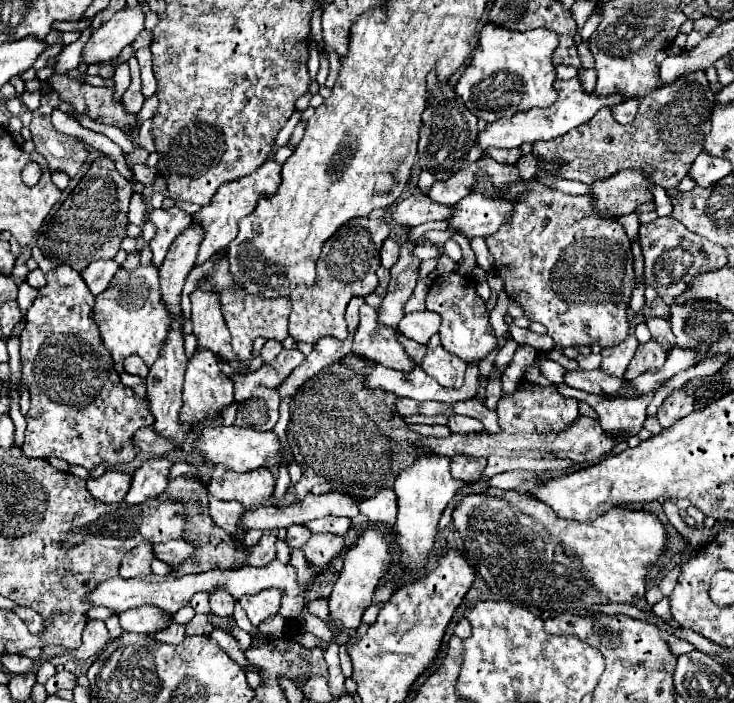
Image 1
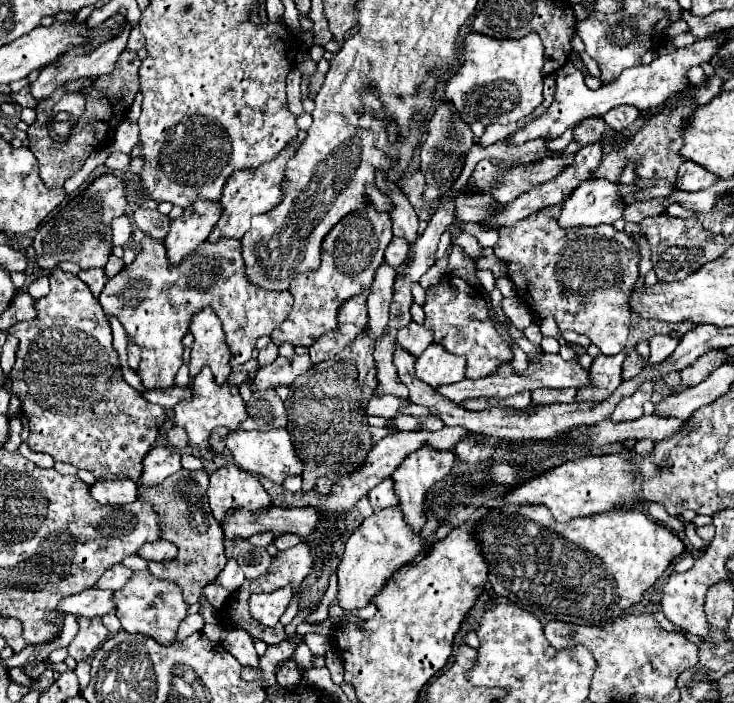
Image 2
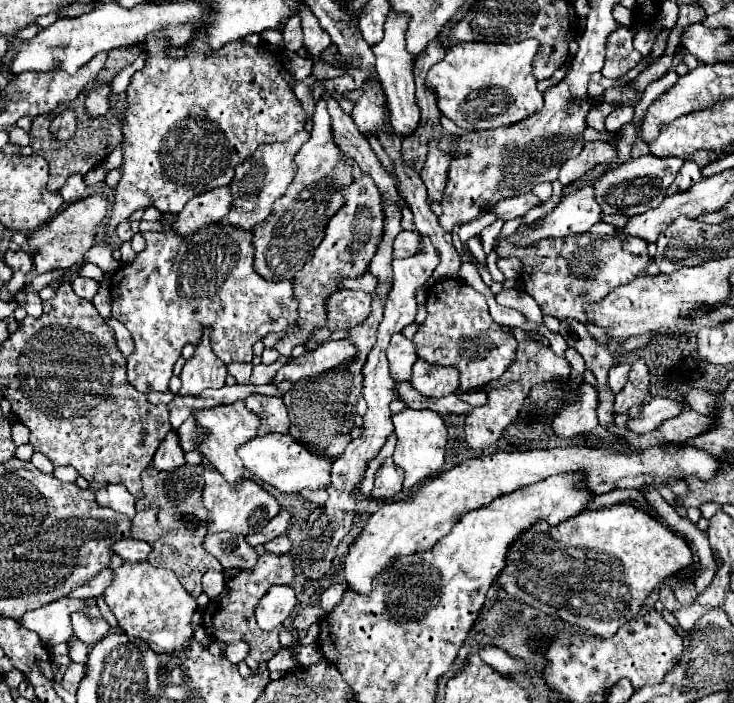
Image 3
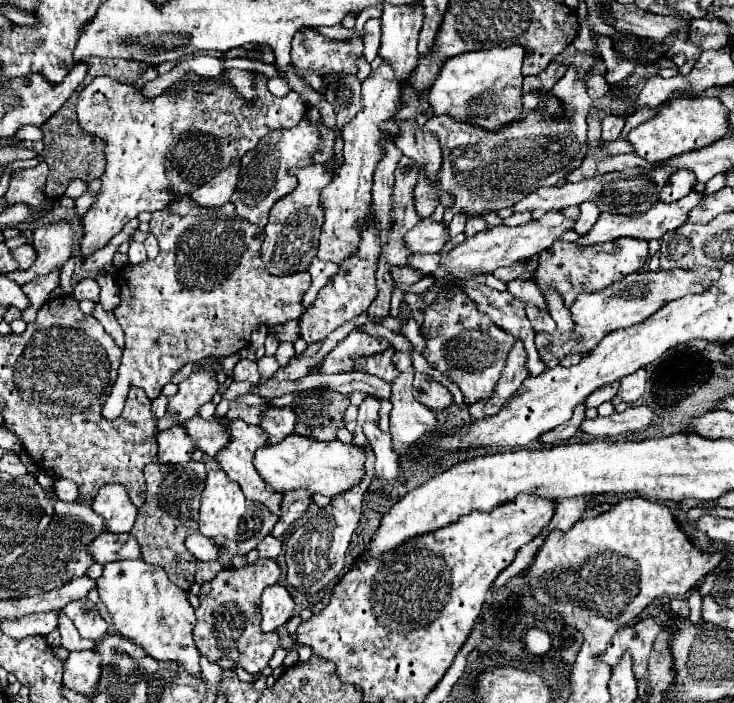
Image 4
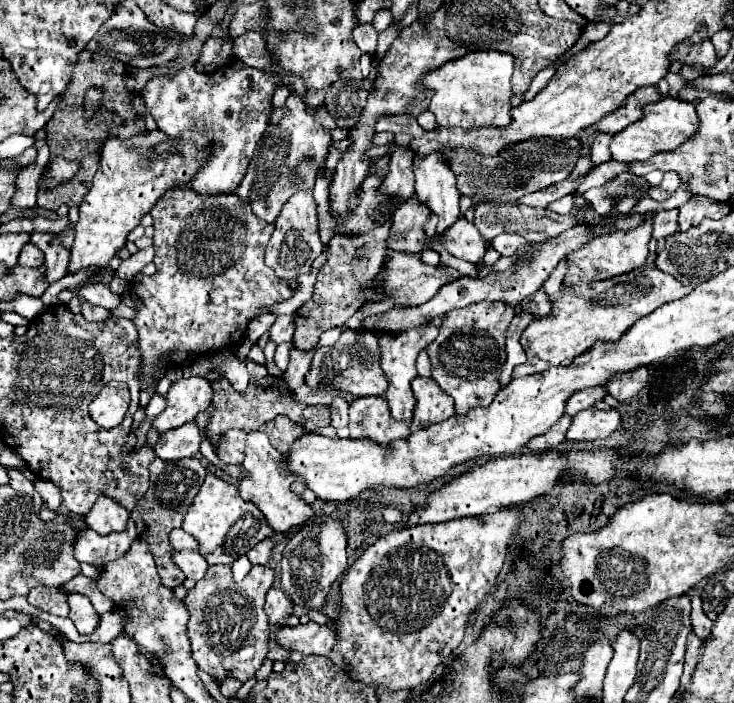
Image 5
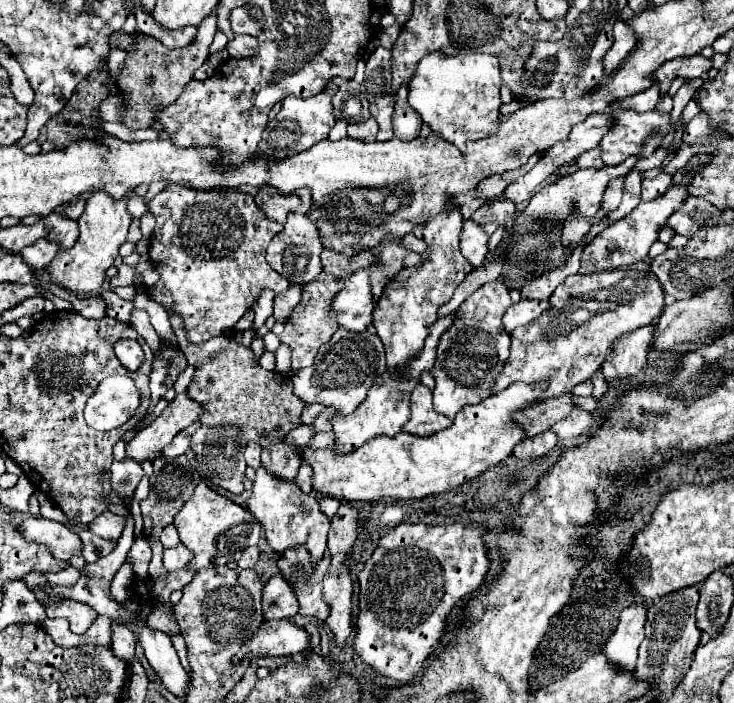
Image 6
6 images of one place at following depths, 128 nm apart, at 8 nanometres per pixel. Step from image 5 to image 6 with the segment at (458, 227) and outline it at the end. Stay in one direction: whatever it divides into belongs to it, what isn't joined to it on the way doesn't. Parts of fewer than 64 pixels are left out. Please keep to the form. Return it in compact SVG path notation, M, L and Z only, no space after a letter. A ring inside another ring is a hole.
M466 220L460 236L460 248L462 254L468 258L468 262L474 268L478 268L488 254L488 234L472 220Z

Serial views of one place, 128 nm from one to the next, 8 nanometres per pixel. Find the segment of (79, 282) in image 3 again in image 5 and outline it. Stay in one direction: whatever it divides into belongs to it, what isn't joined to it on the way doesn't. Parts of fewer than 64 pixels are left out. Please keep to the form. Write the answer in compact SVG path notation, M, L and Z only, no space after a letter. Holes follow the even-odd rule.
M88 282L80 288L80 294L90 302L90 304L96 304L96 306L102 306L106 310L116 310L122 302L122 298L114 292L110 292L108 286L104 284L94 284L94 282Z

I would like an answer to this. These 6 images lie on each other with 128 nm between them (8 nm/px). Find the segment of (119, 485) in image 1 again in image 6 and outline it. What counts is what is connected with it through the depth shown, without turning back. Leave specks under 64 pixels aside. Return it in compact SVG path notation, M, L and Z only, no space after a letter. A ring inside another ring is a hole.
M104 512L98 518L94 518L92 524L88 524L90 532L98 534L104 540L114 540L114 542L120 538L122 528L124 528L124 518L112 512Z

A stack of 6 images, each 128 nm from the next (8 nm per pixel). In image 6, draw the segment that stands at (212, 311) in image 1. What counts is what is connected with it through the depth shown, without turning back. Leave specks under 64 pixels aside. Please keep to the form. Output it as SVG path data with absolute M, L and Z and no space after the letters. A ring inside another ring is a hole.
M176 394L176 398L164 408L162 416L158 416L152 426L138 432L138 436L126 444L126 458L136 460L138 464L162 456L162 450L172 442L172 438L190 426L200 416L200 404L192 402L188 396Z

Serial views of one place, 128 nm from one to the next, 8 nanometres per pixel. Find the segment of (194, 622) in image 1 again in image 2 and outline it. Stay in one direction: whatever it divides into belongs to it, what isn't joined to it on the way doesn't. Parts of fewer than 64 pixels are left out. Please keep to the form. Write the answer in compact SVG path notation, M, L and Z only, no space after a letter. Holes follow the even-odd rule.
M222 628L222 638L220 642L224 644L224 648L228 648L228 652L244 666L244 668L256 668L258 666L258 654L254 650L254 642L252 636L248 636L248 632L238 630L238 628Z

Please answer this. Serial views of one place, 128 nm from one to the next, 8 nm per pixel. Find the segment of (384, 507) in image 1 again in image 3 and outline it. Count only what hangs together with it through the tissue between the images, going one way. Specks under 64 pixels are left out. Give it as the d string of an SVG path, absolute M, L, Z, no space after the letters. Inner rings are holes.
M388 456L376 472L376 484L372 496L388 498L398 494L402 490L402 480L404 480L404 472L400 472L400 468L396 468L396 464L392 462L392 456Z

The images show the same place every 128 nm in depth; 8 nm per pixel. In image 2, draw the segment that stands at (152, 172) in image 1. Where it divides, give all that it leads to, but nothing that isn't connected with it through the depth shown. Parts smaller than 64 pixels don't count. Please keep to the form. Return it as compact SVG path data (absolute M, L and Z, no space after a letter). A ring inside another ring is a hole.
M110 152L106 162L104 162L112 172L126 172L128 164L130 164L130 156L122 154L122 152Z

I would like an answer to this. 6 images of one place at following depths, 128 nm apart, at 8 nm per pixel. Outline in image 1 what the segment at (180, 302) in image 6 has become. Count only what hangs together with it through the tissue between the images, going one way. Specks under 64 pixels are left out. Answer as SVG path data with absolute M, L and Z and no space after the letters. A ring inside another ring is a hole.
M212 256L212 268L210 272L204 274L204 278L198 282L200 290L216 290L216 294L220 296L220 304L222 304L222 316L228 324L228 330L232 334L232 346L234 352L238 356L240 362L248 362L250 354L252 354L252 342L262 336L262 338L272 338L280 342L286 338L286 330L288 330L288 316L290 316L290 298L260 298L260 296L252 296L248 292L244 292L244 288L240 288L240 284L236 284L232 280L232 274L228 270L228 260L226 256ZM148 264L134 270L122 268L120 272L116 272L110 288L96 296L94 320L100 326L104 346L110 350L118 366L126 356L138 354L150 368L160 354L164 336L168 336L168 308L164 308L164 300L160 300L158 268Z

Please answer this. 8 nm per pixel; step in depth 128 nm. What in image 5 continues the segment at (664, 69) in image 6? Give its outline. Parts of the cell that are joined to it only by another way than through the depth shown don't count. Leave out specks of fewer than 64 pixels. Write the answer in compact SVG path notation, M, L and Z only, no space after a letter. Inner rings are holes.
M702 40L700 44L678 44L671 54L670 61L682 62L684 66L698 66L698 68L710 68L716 64L714 46L710 40Z

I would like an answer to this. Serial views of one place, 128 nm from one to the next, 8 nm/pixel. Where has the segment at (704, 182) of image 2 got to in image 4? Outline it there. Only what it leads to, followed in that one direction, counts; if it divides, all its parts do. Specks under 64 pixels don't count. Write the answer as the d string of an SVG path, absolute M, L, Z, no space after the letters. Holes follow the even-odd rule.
M678 170L668 178L668 184L660 190L660 202L674 202L692 190L696 176L692 170Z

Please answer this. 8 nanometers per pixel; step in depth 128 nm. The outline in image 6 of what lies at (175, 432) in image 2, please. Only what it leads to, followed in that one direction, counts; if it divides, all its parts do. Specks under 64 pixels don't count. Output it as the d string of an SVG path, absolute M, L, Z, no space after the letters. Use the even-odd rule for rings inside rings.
M248 444L246 446L246 464L252 466L254 470L260 468L260 452L262 452L260 444Z

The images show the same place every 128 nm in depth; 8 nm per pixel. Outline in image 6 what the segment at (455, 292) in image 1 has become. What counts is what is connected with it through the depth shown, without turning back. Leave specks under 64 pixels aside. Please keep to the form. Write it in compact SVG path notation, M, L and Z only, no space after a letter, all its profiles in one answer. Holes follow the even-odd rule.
M502 280L484 284L468 300L464 300L454 326L444 332L438 344L436 364L432 368L432 376L436 380L432 390L436 412L454 418L464 406L480 404L490 396L490 388L510 352L510 338L502 326L502 316L510 306L512 300Z

